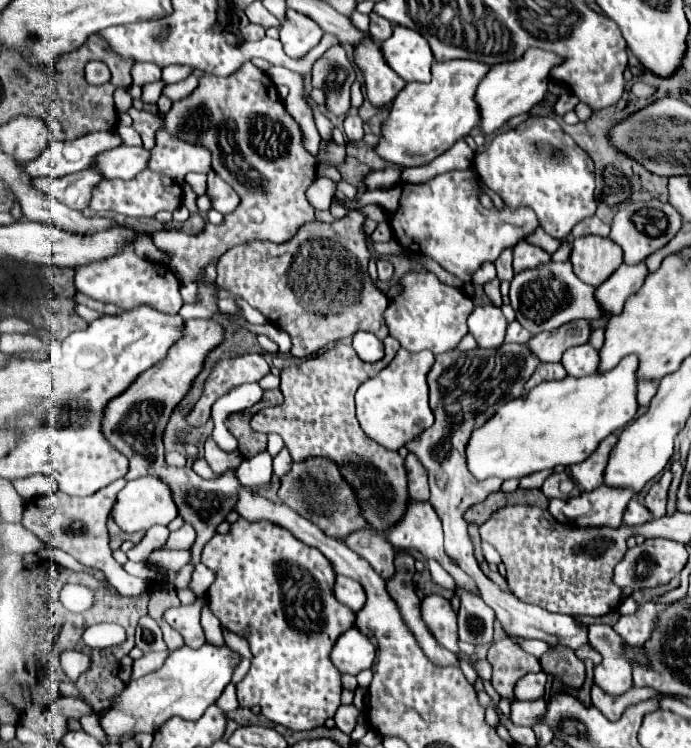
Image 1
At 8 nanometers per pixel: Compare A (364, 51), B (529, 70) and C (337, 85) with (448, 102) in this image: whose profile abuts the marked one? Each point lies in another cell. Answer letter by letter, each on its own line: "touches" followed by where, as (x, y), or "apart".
A: touches (396, 96)
B: touches (475, 97)
C: apart

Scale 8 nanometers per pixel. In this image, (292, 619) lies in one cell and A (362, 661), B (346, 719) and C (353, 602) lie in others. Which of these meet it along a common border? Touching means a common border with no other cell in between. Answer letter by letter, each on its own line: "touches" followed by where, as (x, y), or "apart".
A: touches (332, 648)
B: touches (336, 710)
C: touches (338, 600)

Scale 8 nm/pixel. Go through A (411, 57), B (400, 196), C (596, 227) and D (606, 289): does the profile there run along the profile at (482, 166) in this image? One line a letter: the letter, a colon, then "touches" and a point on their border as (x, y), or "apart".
A: apart
B: touches (529, 208)
C: touches (580, 221)
D: apart

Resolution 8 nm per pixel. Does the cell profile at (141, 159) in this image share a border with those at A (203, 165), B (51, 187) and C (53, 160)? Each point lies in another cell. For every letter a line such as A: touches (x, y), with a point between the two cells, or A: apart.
A: touches (149, 159)
B: touches (99, 171)
C: touches (104, 152)

